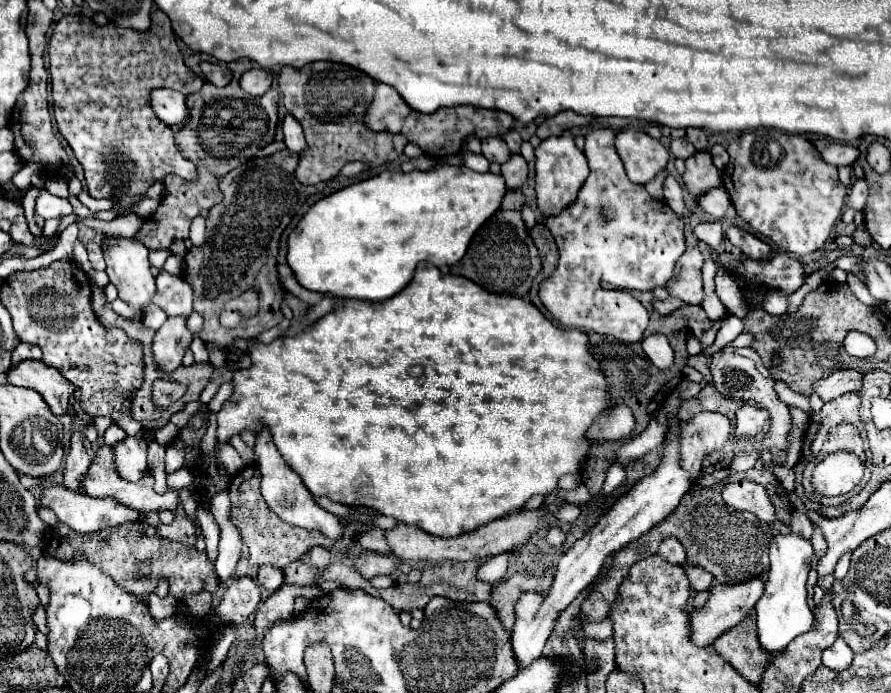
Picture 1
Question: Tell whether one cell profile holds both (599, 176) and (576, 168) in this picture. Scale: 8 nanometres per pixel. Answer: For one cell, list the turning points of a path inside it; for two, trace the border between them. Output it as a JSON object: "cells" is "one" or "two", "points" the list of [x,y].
{"cells":"two","points":[[542,218],[558,215],[558,213],[562,212],[562,209],[565,209],[576,200],[582,185],[586,182],[589,175],[589,165],[583,150]]}

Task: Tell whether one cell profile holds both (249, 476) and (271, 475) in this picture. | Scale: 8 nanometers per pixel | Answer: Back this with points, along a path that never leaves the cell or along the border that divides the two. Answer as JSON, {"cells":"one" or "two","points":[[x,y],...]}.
{"cells":"two","points":[[255,463],[258,465],[261,473],[261,492],[266,505],[282,521],[296,527],[318,530],[324,533],[324,535]]}

